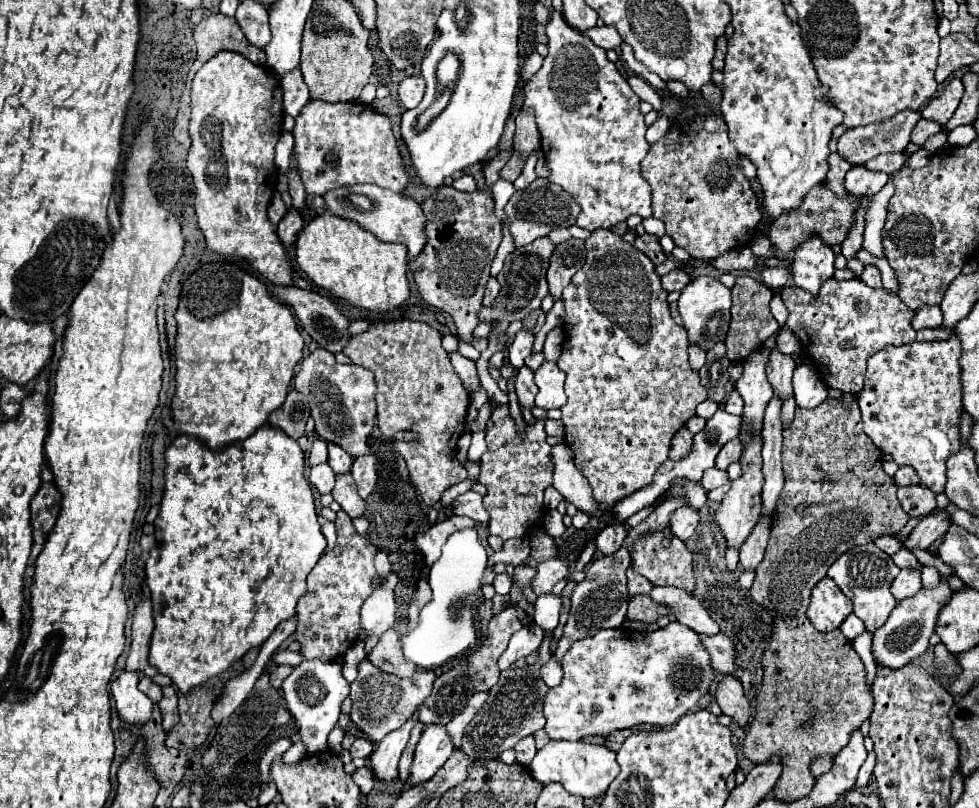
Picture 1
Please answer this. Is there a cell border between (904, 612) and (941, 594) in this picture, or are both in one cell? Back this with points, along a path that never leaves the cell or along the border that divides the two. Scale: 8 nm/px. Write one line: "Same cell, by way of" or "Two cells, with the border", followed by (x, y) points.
Same cell, by way of (922, 605)

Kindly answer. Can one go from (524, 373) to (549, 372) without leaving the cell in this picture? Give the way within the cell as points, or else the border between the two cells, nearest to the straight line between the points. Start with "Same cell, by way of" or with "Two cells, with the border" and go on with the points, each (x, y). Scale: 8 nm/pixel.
Two cells, with the border (534, 372), (534, 380), (538, 387), (538, 393), (535, 397), (534, 405)

